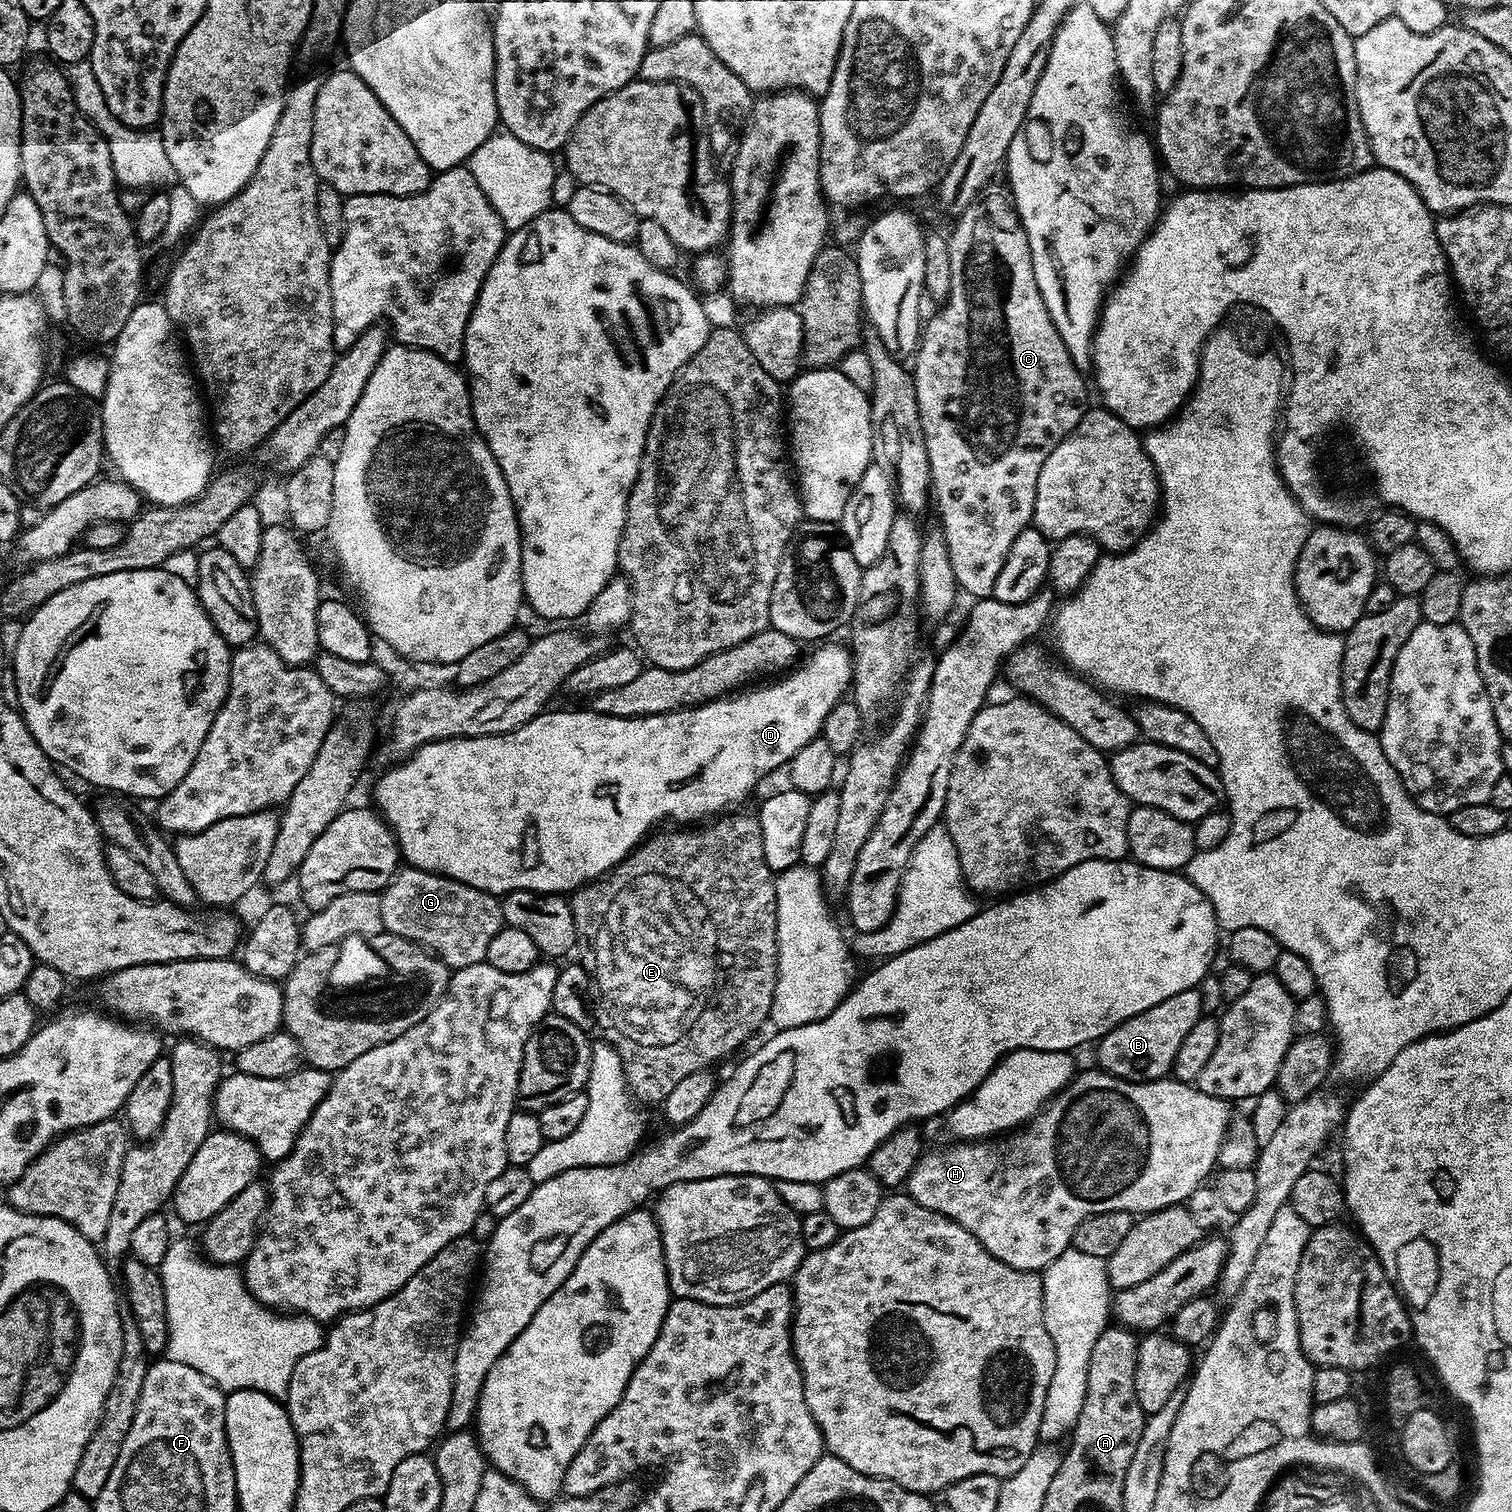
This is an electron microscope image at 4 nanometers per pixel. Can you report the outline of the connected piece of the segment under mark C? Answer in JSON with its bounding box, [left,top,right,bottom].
[911,191,1088,598]

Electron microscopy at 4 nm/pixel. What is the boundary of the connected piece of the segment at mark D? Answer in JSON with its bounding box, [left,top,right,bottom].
[375,642,852,894]

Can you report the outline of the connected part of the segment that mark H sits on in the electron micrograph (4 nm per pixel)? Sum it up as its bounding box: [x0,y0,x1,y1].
[906,1066,1234,1273]

